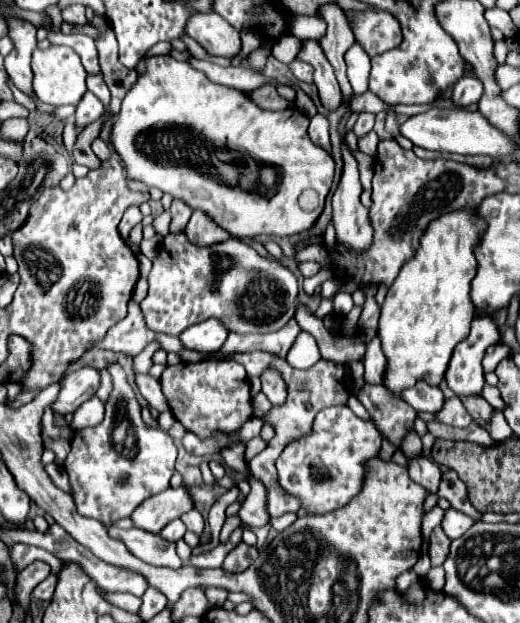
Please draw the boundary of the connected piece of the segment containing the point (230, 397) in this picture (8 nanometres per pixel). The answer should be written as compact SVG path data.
M234 360L166 366L160 384L176 420L198 438L210 438L216 430L234 432L252 416L250 382L242 364Z

